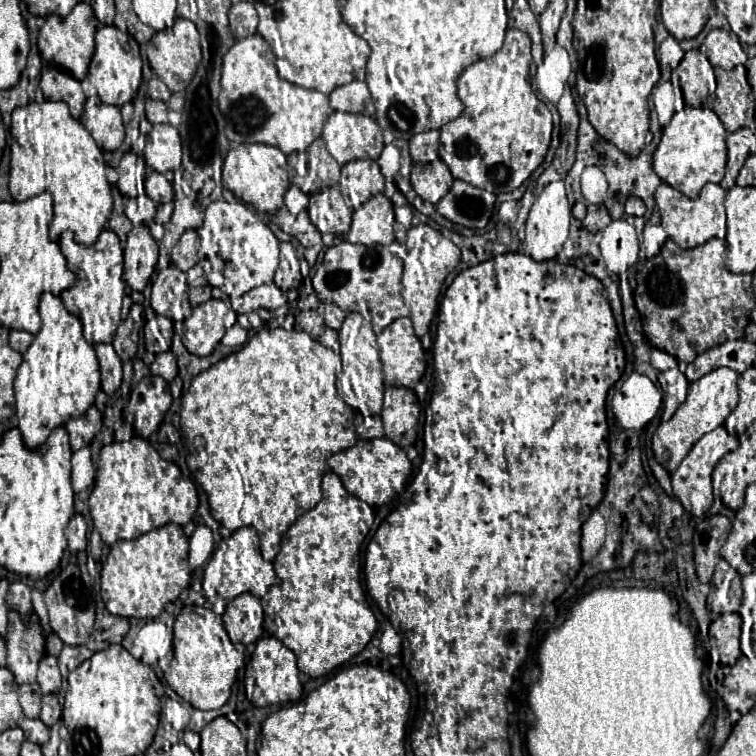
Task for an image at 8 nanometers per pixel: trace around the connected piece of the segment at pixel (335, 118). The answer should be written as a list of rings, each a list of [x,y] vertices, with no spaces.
[[[333,112],[323,126],[321,138],[339,166],[357,158],[377,160],[383,150],[383,132],[379,124],[375,118],[363,114]]]

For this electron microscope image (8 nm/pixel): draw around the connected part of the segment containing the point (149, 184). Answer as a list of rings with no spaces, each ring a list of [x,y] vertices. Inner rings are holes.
[[[151,172],[145,178],[145,194],[149,194],[149,198],[153,198],[153,202],[157,204],[165,204],[173,200],[173,188],[159,172]]]

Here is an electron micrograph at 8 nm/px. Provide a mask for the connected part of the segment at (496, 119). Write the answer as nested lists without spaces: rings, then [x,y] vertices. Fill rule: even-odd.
[[[509,28],[505,34],[505,44],[497,54],[471,64],[459,76],[457,94],[459,94],[459,100],[465,104],[465,110],[457,120],[447,122],[441,128],[441,146],[439,146],[439,156],[449,166],[453,178],[465,180],[477,188],[483,188],[495,194],[511,192],[519,188],[529,178],[529,174],[543,162],[551,142],[553,124],[551,124],[551,112],[539,100],[537,92],[531,86],[529,64],[531,64],[529,36],[521,30]]]

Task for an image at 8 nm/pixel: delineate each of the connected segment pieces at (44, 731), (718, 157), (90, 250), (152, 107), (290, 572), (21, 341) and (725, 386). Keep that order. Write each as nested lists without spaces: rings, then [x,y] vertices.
[[[21,716],[21,722],[17,722],[17,726],[21,726],[29,742],[37,742],[39,746],[43,746],[49,740],[49,728],[41,720],[31,720],[31,718]]]
[[[685,106],[683,110],[675,112],[671,124],[663,128],[661,142],[653,156],[655,174],[687,198],[697,198],[701,188],[707,182],[719,184],[725,174],[727,164],[727,148],[725,148],[727,130],[723,128],[717,114],[709,108],[691,108]]]
[[[103,230],[93,246],[83,246],[73,242],[69,236],[61,236],[59,248],[67,260],[69,270],[75,274],[73,288],[61,294],[65,308],[77,316],[83,324],[83,336],[89,344],[113,342],[115,330],[121,322],[121,300],[125,296],[123,282],[123,248],[115,232]]]
[[[147,100],[147,120],[151,124],[165,124],[167,122],[167,106],[161,100]]]
[[[327,472],[323,476],[321,490],[321,502],[313,510],[299,516],[293,526],[283,534],[281,550],[273,560],[275,572],[281,578],[281,586],[271,588],[261,598],[265,610],[265,630],[285,642],[285,646],[289,646],[297,654],[299,670],[313,678],[325,676],[349,662],[353,656],[357,656],[369,644],[378,629],[377,619],[369,607],[361,582],[362,564],[359,558],[361,544],[369,530],[363,519],[366,516],[371,519],[371,513],[375,510],[366,502],[349,494],[343,488],[339,476],[333,472]]]
[[[11,330],[11,334],[9,334],[9,344],[11,344],[11,348],[17,350],[17,352],[21,352],[21,354],[25,354],[25,350],[27,350],[29,344],[31,344],[31,340],[33,340],[33,334],[23,332],[23,330]]]
[[[715,368],[703,378],[691,382],[687,400],[677,408],[673,418],[667,422],[661,422],[657,432],[653,434],[653,452],[655,452],[657,462],[665,470],[675,472],[681,460],[693,448],[693,444],[709,430],[715,430],[717,426],[721,426],[725,418],[731,414],[731,410],[737,406],[737,402],[739,402],[737,400],[737,374],[729,368]]]

